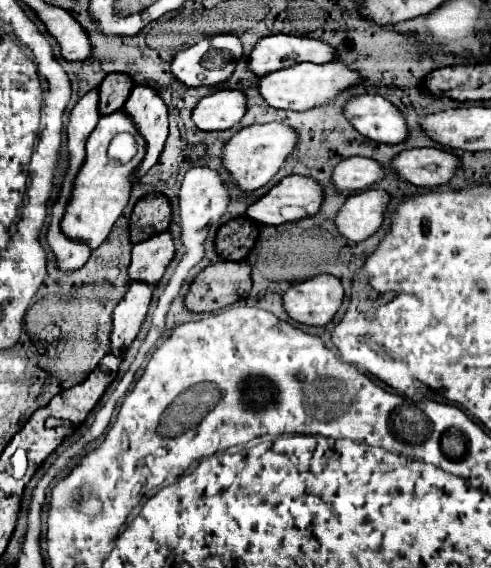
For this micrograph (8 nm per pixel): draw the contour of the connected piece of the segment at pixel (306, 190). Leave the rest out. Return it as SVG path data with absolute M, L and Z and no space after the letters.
M286 176L266 196L254 202L246 216L258 224L284 224L310 218L324 202L324 188L308 176Z

